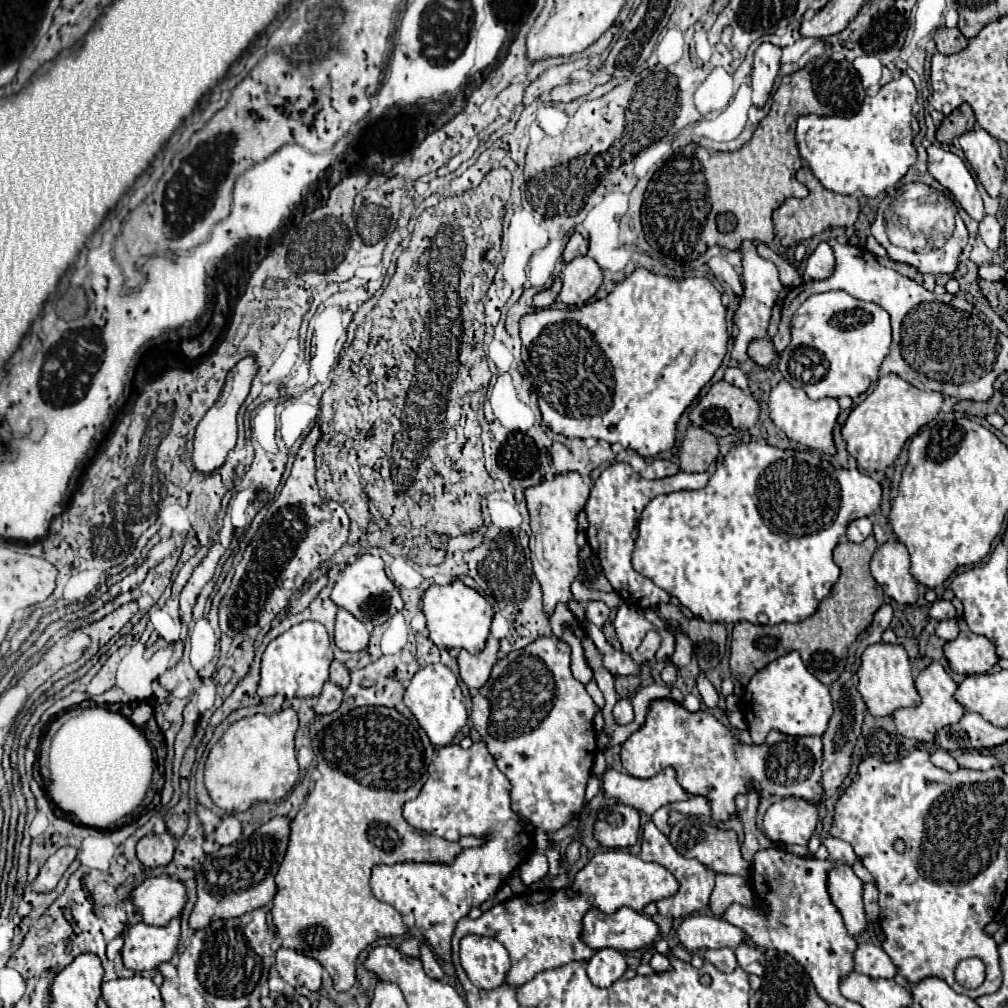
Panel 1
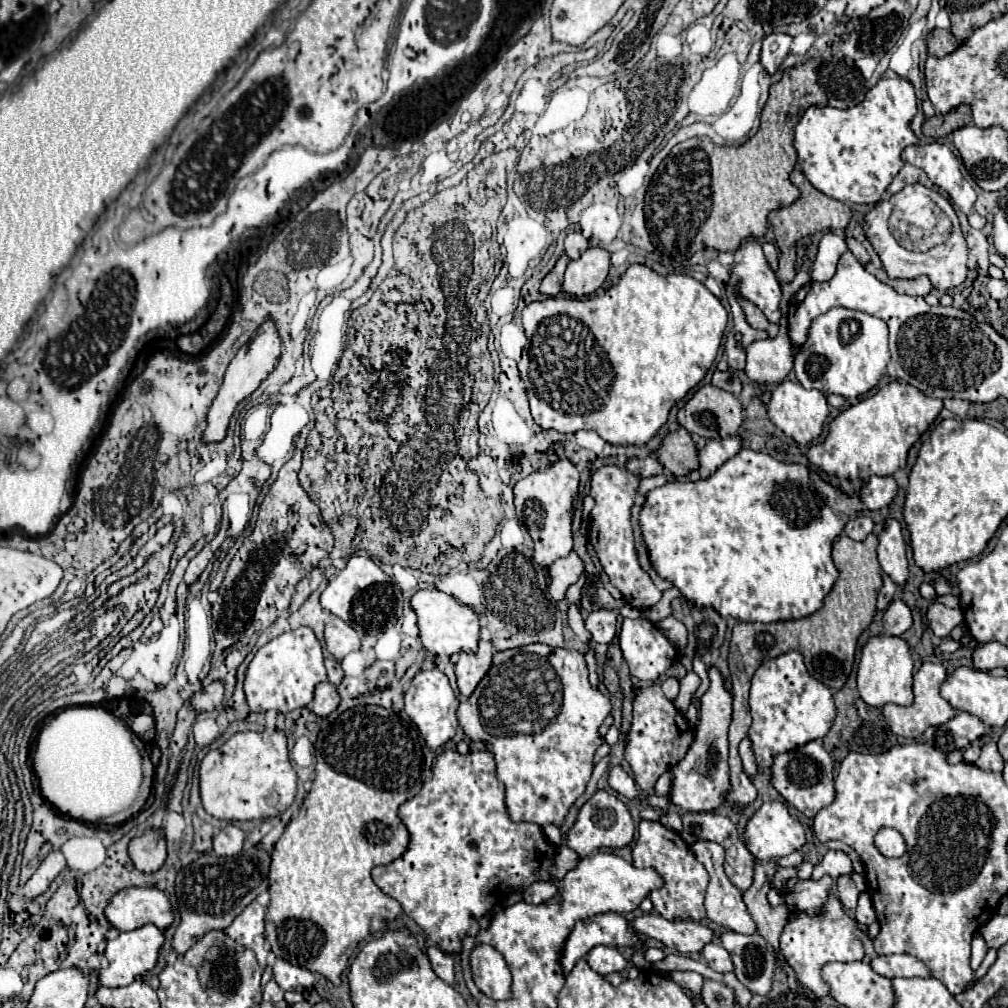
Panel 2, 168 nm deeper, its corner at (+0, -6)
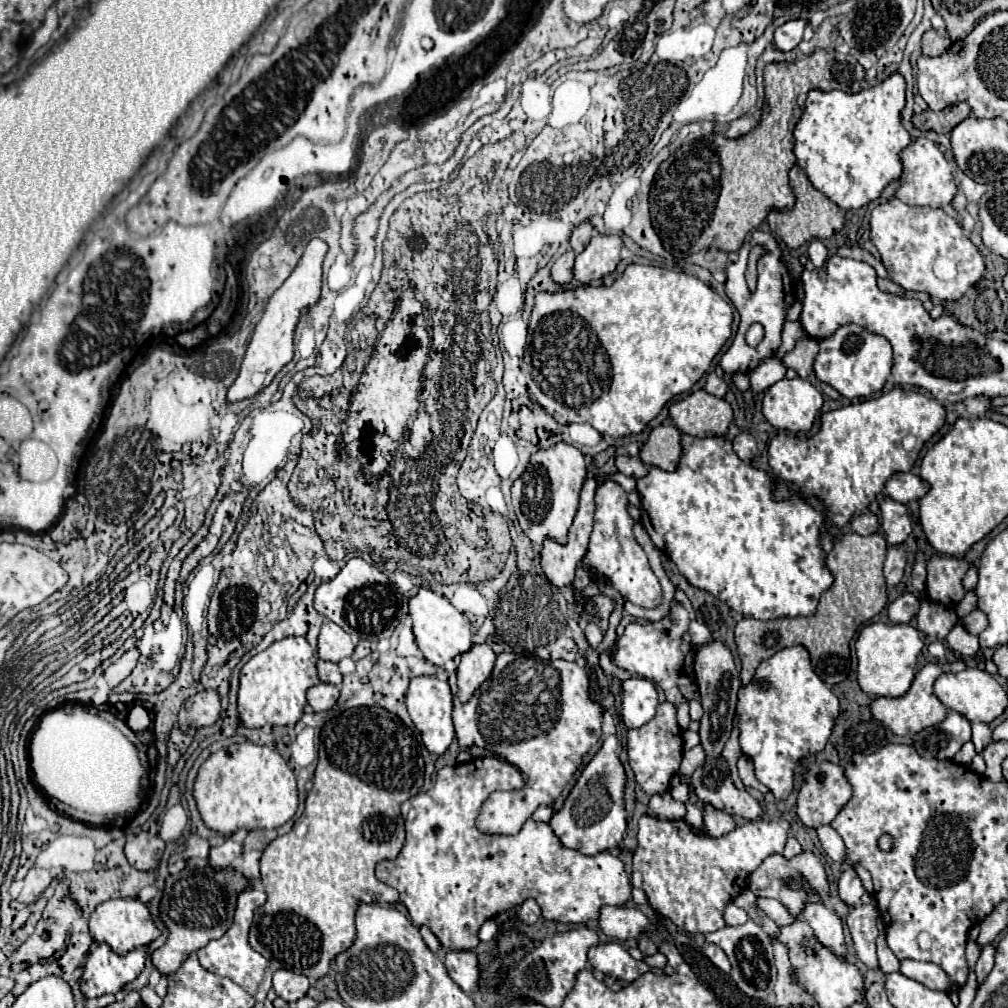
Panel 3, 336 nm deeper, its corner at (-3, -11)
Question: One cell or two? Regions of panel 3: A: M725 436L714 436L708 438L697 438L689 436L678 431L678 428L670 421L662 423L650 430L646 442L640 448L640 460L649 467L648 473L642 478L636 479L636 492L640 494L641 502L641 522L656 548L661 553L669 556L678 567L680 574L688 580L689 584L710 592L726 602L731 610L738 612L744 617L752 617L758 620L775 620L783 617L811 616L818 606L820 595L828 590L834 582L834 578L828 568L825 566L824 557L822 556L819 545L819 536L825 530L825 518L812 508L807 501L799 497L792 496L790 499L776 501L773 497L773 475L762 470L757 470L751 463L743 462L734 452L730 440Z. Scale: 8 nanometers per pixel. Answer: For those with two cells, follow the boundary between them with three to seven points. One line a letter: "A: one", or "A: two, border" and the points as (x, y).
A: two, border (681, 433), (679, 438), (681, 453), (674, 467), (665, 470), (655, 465), (648, 466)

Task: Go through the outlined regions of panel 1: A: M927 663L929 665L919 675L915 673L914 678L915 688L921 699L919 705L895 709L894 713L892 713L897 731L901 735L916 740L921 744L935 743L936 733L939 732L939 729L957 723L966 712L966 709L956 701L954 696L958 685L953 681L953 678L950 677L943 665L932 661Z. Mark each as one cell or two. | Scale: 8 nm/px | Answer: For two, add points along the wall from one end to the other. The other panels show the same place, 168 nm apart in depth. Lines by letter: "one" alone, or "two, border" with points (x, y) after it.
A: one

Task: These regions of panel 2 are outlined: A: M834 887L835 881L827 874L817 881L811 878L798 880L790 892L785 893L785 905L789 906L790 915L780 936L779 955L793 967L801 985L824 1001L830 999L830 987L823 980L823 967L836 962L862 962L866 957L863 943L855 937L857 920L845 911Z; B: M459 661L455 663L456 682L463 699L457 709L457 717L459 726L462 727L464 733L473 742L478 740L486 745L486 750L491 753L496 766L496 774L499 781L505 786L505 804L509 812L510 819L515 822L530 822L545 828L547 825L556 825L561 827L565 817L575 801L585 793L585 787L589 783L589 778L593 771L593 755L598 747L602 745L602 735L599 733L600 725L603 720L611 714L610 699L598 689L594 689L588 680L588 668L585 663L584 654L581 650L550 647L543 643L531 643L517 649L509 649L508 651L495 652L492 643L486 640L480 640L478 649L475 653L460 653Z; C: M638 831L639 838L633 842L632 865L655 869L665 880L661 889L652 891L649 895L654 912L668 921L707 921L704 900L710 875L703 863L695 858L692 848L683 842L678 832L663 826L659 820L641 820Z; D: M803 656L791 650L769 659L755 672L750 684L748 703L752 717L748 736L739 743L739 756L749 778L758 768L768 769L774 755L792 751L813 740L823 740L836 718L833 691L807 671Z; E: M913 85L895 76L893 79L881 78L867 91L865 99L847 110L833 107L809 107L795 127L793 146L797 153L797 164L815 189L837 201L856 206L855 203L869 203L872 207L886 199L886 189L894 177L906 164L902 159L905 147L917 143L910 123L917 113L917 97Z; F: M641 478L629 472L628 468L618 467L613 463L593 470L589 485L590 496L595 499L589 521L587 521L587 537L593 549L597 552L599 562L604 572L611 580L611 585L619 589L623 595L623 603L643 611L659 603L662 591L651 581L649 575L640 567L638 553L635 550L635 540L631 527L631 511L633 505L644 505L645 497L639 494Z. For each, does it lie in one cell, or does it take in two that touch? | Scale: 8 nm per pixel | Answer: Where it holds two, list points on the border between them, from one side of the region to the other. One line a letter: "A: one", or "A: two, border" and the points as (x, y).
A: two, border (832, 890), (826, 894), (822, 907), (814, 914), (808, 914), (804, 910), (790, 910)
B: two, border (496, 652), (491, 657), (491, 663), (486, 673), (468, 696), (463, 699)
C: one
D: two, border (748, 735), (753, 751), (758, 767)
E: one
F: one

